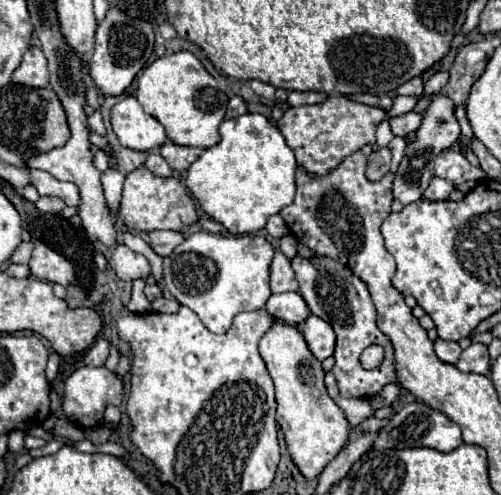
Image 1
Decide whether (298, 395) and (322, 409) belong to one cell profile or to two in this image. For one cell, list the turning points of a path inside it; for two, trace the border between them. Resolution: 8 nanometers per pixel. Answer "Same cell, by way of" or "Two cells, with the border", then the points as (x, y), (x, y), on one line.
Same cell, by way of (308, 405)

